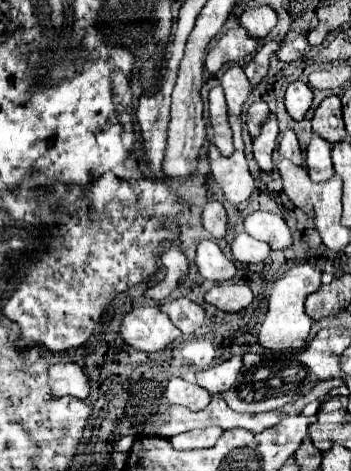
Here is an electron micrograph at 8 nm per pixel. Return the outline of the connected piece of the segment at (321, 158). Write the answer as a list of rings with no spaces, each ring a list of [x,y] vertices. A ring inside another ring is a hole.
[[[314,137],[306,149],[306,167],[312,181],[328,181],[334,175],[330,159],[330,143]]]

